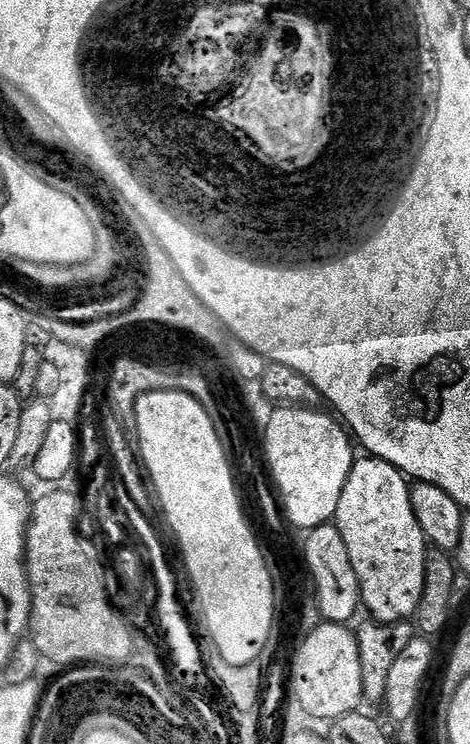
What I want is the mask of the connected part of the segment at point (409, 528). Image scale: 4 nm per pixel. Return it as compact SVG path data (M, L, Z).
M375 458L357 459L352 466L342 498L338 498L338 510L334 517L336 529L346 542L346 551L350 553L350 566L358 574L360 602L373 621L378 624L403 624L415 617L422 602L424 589L424 562L426 559L426 541L418 518L414 518L412 488L403 472L398 471L390 462Z

